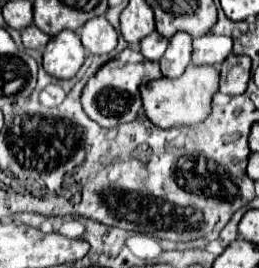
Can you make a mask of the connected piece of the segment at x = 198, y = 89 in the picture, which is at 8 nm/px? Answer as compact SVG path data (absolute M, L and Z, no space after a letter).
M189 65L177 79L161 77L157 81L143 83L139 89L143 97L143 109L157 127L169 129L175 125L195 125L201 123L211 111L211 97L219 89L219 71L211 65Z

